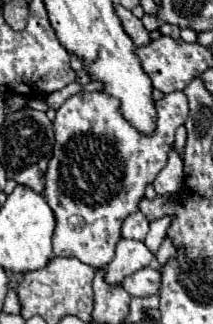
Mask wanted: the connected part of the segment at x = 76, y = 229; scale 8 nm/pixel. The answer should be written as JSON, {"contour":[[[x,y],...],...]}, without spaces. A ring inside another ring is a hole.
{"contour":[[[82,91],[66,99],[66,103],[56,111],[54,119],[54,151],[46,169],[44,199],[54,211],[56,229],[54,229],[54,255],[56,257],[76,257],[82,263],[98,269],[106,267],[114,259],[114,247],[120,239],[122,221],[138,211],[140,201],[144,199],[146,187],[156,179],[156,175],[166,167],[168,155],[174,145],[174,133],[188,118],[188,100],[184,91],[168,93],[162,101],[156,101],[158,111],[158,129],[152,137],[142,137],[128,121],[118,113],[118,101],[100,91]]]}

